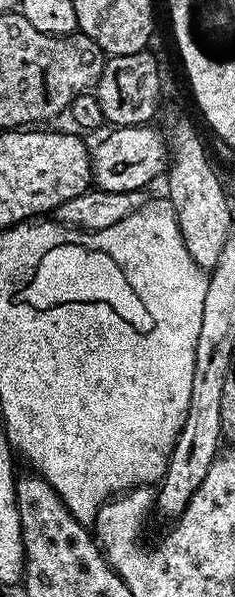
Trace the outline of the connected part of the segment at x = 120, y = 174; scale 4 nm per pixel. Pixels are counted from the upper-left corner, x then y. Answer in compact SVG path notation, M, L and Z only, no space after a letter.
M124 125L111 128L110 134L92 149L94 163L93 184L104 191L145 190L168 169L168 141L158 129L150 125Z

